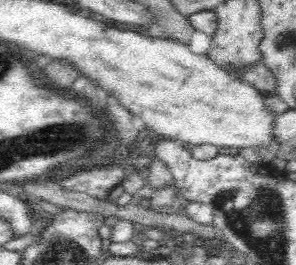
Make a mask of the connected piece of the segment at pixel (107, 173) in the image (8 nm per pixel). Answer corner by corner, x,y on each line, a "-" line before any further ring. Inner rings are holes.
118,163
118,165
103,165
87,171
77,171
75,175
59,179
57,183
66,191
89,195
102,203
107,203
109,193
117,185
121,185
127,175
128,173
125,176
121,163

